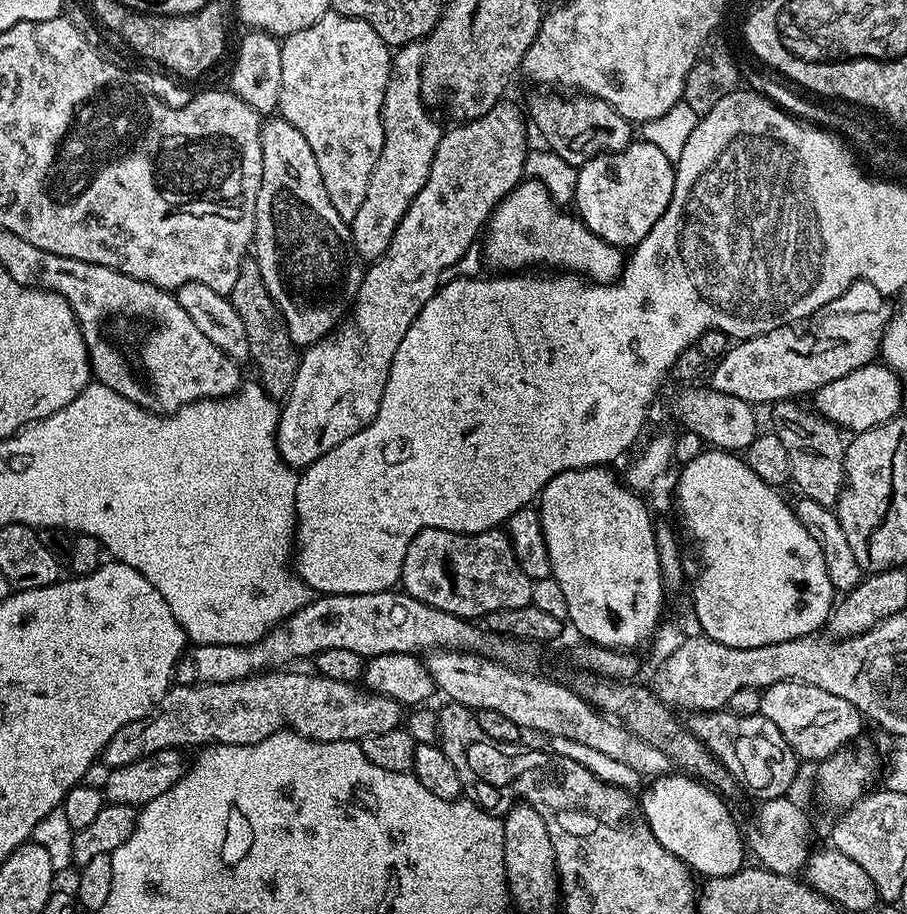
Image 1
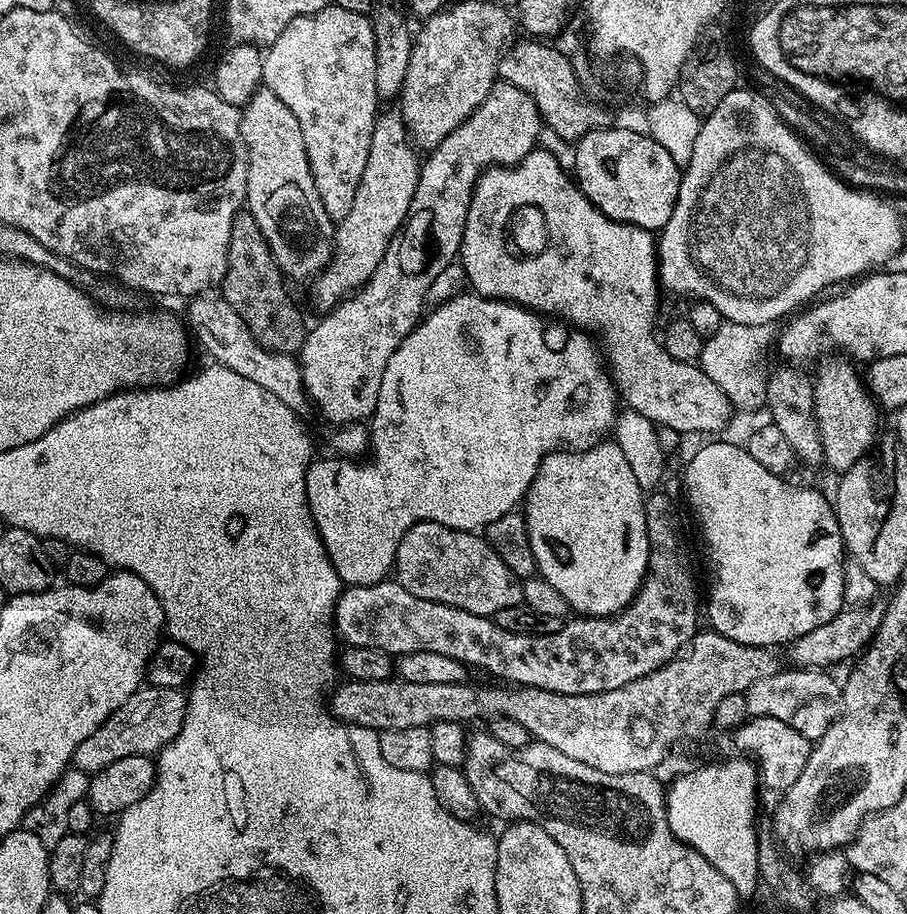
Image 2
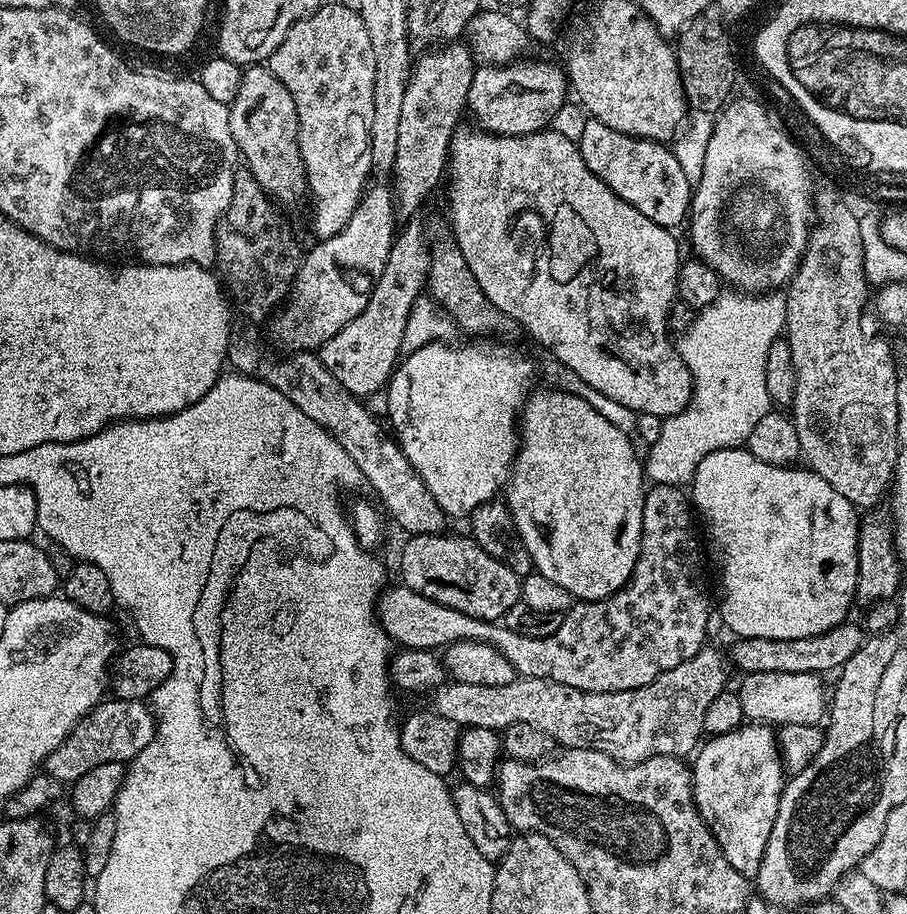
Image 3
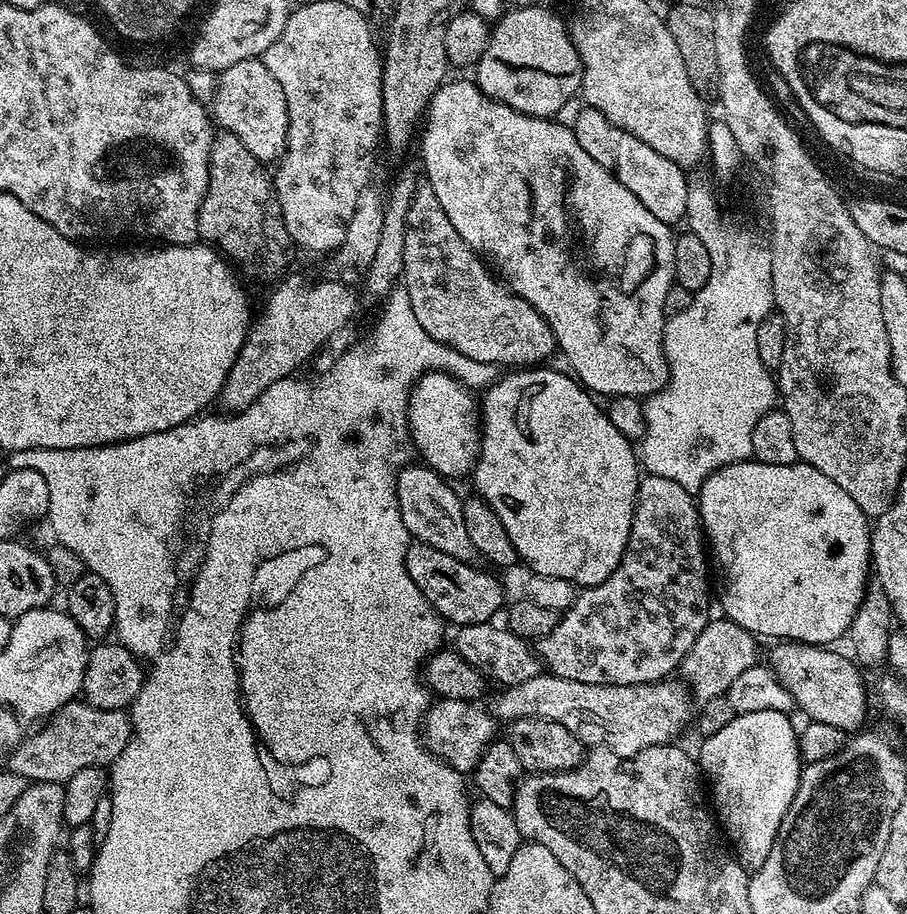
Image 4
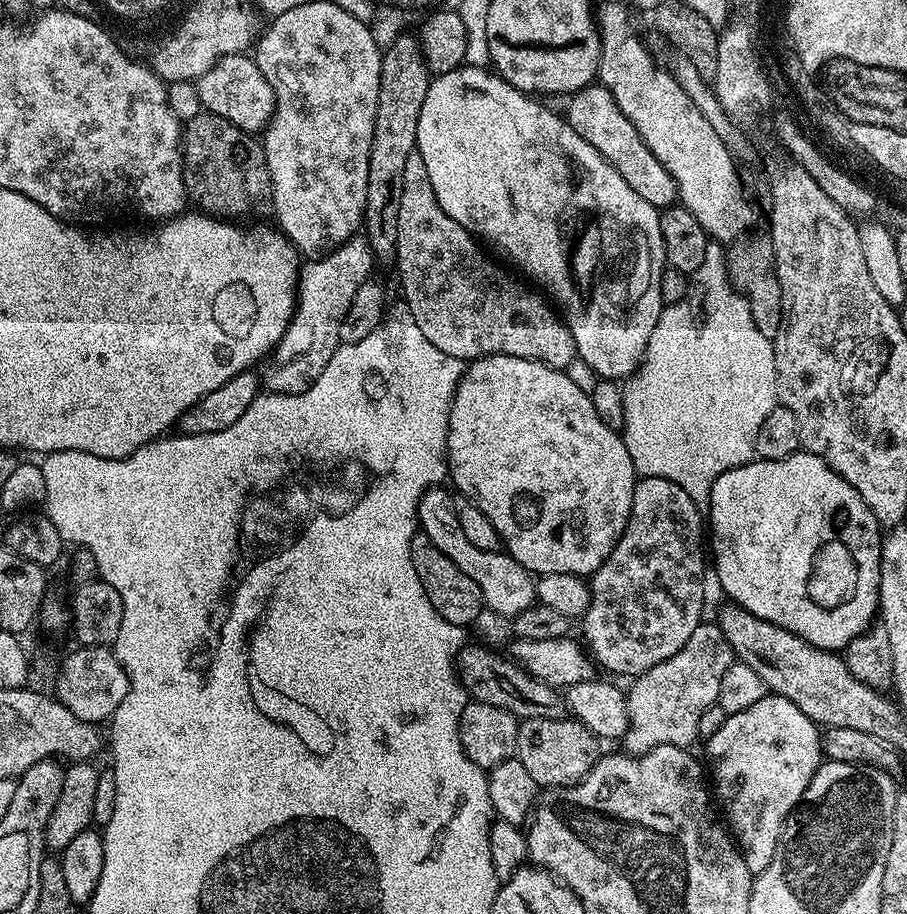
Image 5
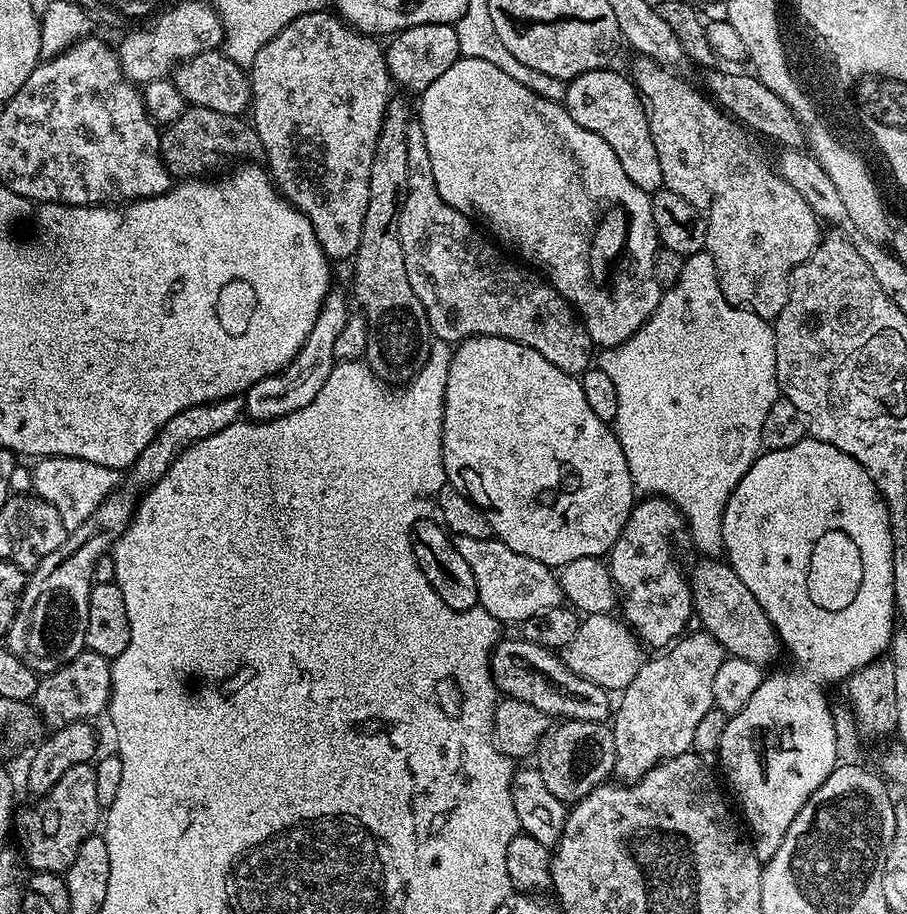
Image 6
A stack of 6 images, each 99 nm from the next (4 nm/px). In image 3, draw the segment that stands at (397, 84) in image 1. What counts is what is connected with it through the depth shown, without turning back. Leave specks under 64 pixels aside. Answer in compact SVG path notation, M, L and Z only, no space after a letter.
M387 183L365 187L351 218L330 238L316 242L312 249L303 253L300 261L300 269L296 271L296 278L292 281L291 289L283 301L282 307L271 317L268 332L278 347L284 348L285 353L310 352L318 350L325 344L342 326L354 322L362 310L366 310L366 302L386 266L386 258L392 249L392 242L397 231L398 217L396 205L392 198L391 187Z

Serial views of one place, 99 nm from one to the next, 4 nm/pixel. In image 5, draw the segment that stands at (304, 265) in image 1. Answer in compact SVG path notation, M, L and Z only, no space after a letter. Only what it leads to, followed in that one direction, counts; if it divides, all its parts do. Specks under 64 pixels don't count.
M251 55L222 58L214 66L210 66L210 70L206 70L206 74L195 81L195 85L203 111L213 112L234 122L234 126L238 126L243 132L263 133L272 120L276 109L276 95Z

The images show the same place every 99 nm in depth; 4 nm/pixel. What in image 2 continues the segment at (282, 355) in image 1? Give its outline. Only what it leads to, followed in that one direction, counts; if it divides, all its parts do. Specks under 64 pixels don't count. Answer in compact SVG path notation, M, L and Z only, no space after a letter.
M244 210L237 215L230 230L230 246L228 247L228 265L222 285L222 299L234 306L234 314L246 322L246 330L254 334L254 338L263 348L271 352L299 353L304 344L306 323L300 317L292 296L288 293L289 285L270 250L266 246L266 238L251 212Z

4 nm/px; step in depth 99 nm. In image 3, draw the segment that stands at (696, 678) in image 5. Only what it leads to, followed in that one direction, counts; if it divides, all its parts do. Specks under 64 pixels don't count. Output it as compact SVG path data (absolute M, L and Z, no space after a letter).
M845 622L829 632L823 632L810 638L793 640L775 640L774 638L740 638L732 648L731 663L741 668L741 673L749 672L785 672L786 674L825 674L835 673L844 667L846 661L860 649L866 639L866 632L858 623Z

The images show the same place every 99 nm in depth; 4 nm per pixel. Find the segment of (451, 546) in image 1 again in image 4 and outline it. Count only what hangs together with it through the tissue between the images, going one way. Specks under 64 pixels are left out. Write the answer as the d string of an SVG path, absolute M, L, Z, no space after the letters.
M419 542L408 545L406 554L406 570L410 578L414 578L414 586L422 590L425 598L431 602L432 609L449 625L487 624L495 621L496 611L503 609L504 588L496 576L488 572L479 572L475 563L458 558L450 558L450 554L442 554L442 550L434 550L434 546L426 546Z

